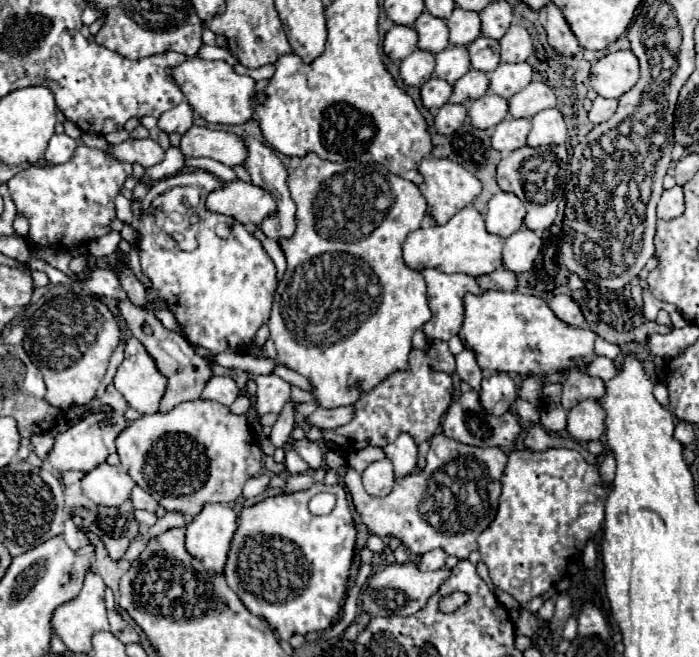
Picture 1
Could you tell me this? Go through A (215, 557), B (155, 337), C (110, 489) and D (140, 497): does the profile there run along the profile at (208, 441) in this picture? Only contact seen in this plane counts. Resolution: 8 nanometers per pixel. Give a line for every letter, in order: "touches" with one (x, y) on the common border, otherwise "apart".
A: touches (211, 503)
B: touches (178, 404)
C: touches (129, 475)
D: touches (149, 494)

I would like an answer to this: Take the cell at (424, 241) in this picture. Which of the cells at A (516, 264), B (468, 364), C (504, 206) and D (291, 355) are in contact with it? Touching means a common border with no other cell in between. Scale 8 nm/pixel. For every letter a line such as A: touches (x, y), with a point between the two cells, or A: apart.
A: touches (501, 253)
B: apart
C: touches (491, 232)
D: touches (402, 249)

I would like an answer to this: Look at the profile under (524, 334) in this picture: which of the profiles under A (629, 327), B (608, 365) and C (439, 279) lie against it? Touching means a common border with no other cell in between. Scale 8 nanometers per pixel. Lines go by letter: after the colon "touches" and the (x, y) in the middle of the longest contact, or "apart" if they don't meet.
A: touches (593, 331)
B: touches (590, 362)
C: touches (464, 308)

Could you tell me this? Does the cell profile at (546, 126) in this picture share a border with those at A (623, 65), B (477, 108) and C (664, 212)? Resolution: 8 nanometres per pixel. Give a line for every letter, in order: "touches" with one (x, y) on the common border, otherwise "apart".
A: apart
B: apart
C: apart

